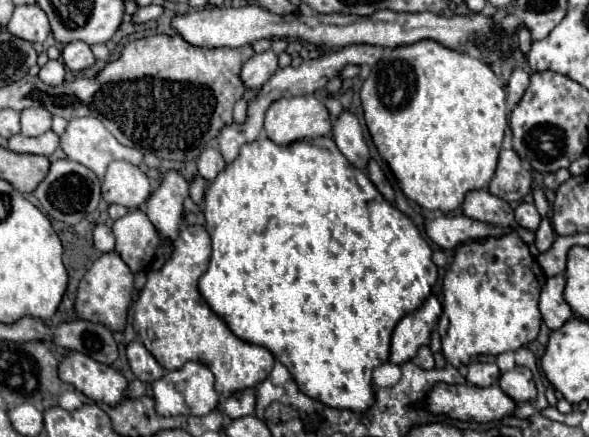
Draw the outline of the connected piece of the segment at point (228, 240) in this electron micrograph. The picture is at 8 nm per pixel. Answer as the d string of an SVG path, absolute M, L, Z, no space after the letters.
M321 136L313 140L299 140L287 146L279 146L265 140L255 140L241 146L239 156L225 166L211 182L205 192L205 228L213 242L213 254L209 260L207 272L199 280L199 292L211 306L211 310L227 322L227 326L237 334L241 340L265 346L271 354L287 366L295 382L319 402L333 406L333 408L347 408L347 410L367 410L373 404L373 384L371 372L375 366L385 364L389 360L389 346L391 334L395 324L409 312L417 310L431 292L431 286L437 280L437 266L431 260L431 246L421 236L419 228L407 218L395 204L383 198L383 194L373 186L369 176L363 170L355 170L347 158L337 150L331 136Z

